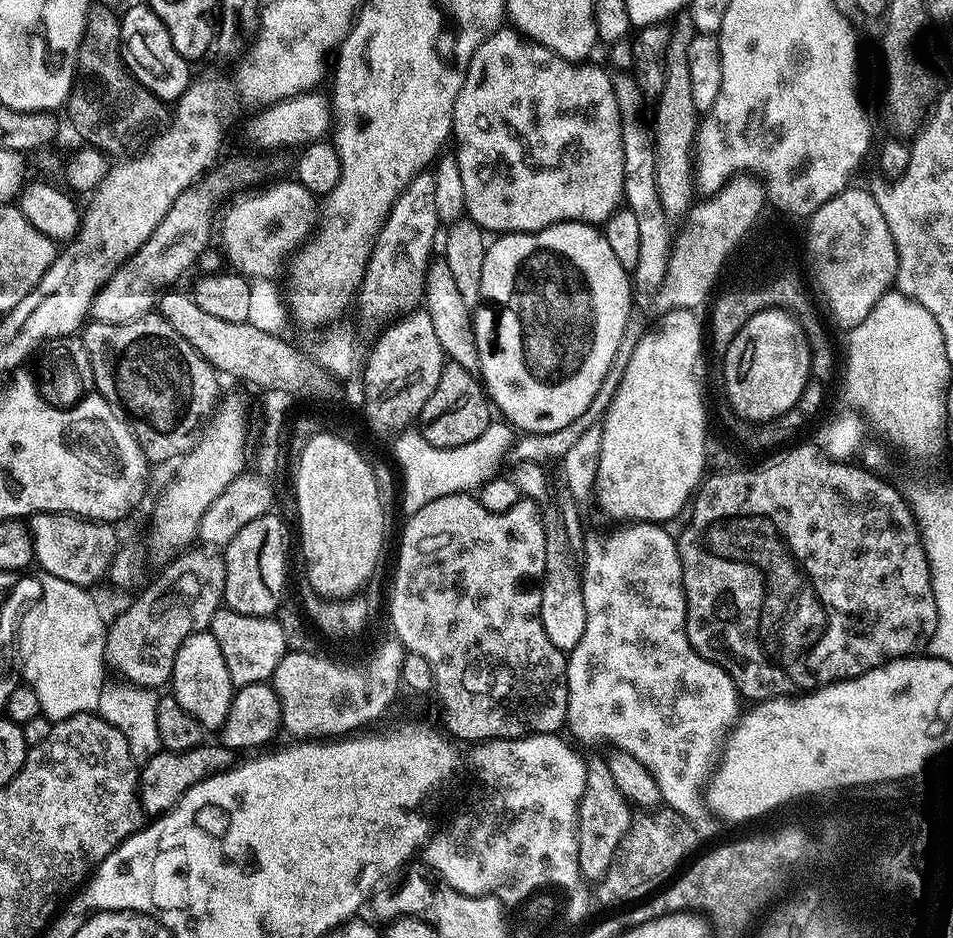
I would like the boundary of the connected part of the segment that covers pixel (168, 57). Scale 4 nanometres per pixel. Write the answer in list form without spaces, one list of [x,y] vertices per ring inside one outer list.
[[[136,4],[128,8],[120,16],[120,43],[124,54],[124,64],[132,72],[132,76],[139,84],[146,86],[165,102],[175,102],[180,99],[190,83],[188,76],[189,61],[174,50],[174,42],[170,38],[170,30],[154,14],[154,10],[147,4]]]

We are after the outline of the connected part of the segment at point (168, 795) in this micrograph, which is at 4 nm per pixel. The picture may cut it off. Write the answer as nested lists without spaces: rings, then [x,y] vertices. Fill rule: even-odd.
[[[205,742],[198,745],[194,750],[185,752],[166,752],[161,750],[154,754],[139,769],[140,773],[140,805],[144,807],[145,813],[149,817],[155,818],[171,808],[184,797],[186,790],[206,778],[210,778],[219,772],[225,772],[227,768],[233,767],[234,759],[233,749],[224,747],[219,742]]]

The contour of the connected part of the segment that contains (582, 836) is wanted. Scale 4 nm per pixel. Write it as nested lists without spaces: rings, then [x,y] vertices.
[[[603,759],[588,764],[584,793],[580,798],[580,809],[576,815],[576,837],[578,838],[578,862],[580,874],[585,881],[599,881],[608,872],[612,855],[618,850],[634,812],[622,791],[618,790],[613,775],[607,769]]]

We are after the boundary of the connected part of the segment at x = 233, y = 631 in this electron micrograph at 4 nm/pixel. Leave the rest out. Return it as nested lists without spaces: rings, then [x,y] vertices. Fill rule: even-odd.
[[[221,606],[214,614],[210,631],[218,638],[218,646],[222,646],[222,658],[226,658],[226,670],[230,670],[236,688],[271,681],[278,662],[289,647],[284,628],[278,621],[271,616],[238,614],[227,606]]]

